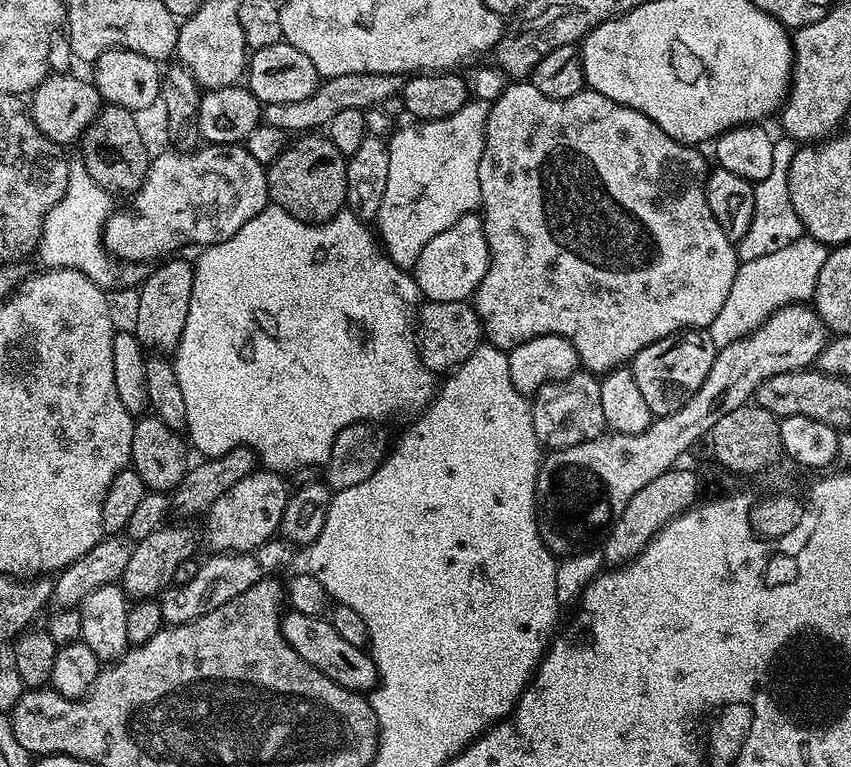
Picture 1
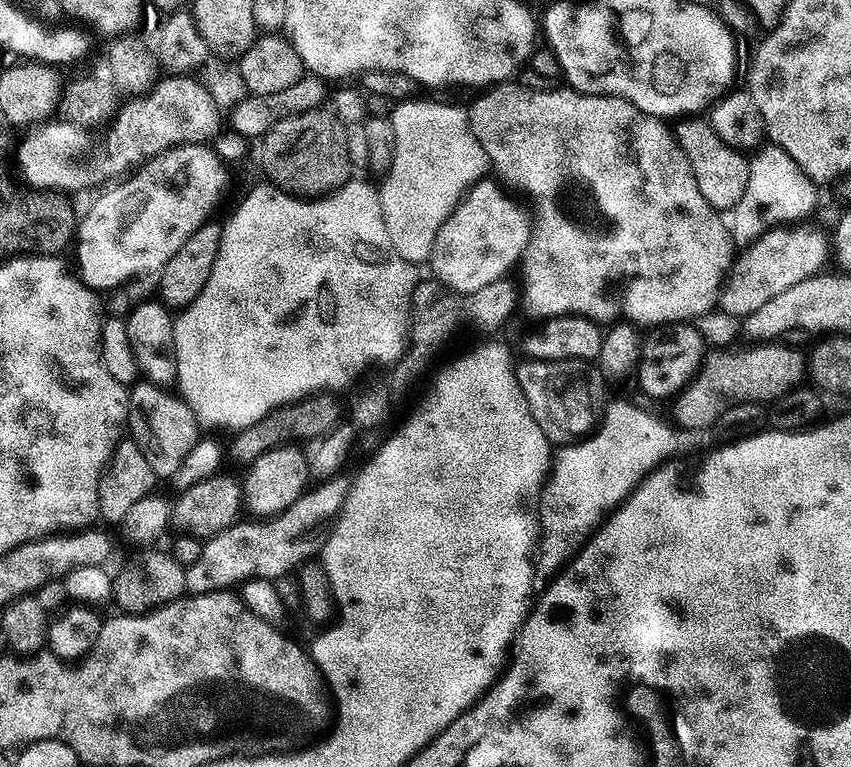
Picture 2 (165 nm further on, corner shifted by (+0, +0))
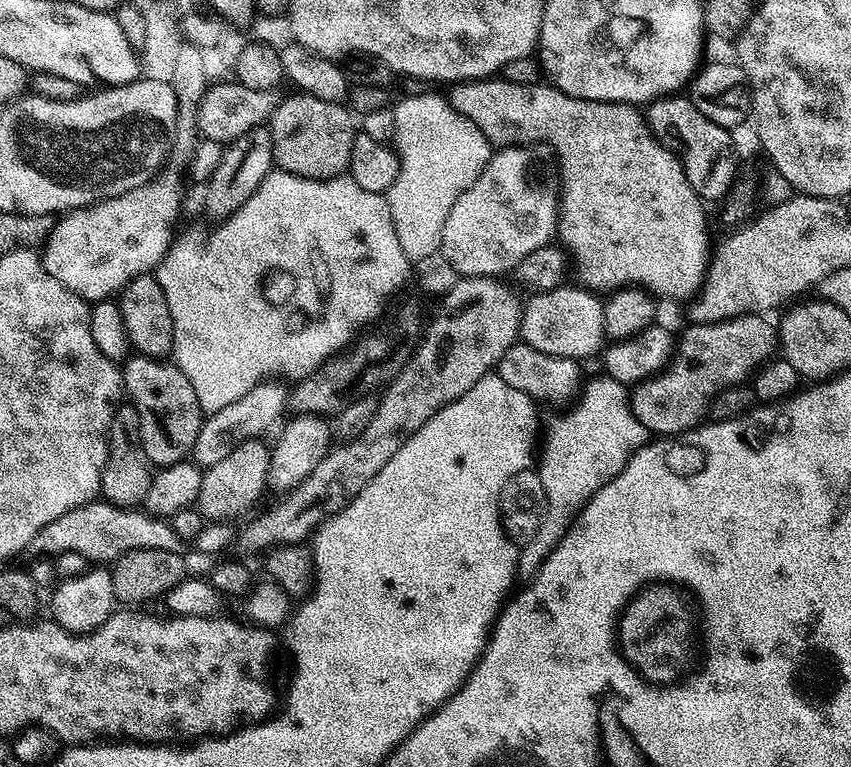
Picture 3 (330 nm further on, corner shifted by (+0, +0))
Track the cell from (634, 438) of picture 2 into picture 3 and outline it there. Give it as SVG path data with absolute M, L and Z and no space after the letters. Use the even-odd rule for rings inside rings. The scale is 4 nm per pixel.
M598 374L583 383L576 404L561 417L555 418L538 474L545 490L545 514L536 536L519 549L517 575L524 580L535 576L542 561L553 552L554 546L565 536L566 530L598 490L613 480L630 456L649 443L650 434L632 412L627 387L616 379Z

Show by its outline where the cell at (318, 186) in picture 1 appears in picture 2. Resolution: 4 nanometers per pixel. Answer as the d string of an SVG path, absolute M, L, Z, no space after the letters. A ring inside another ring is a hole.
M328 110L303 112L279 120L259 141L263 179L297 198L329 196L353 179L354 169L346 150L346 128Z

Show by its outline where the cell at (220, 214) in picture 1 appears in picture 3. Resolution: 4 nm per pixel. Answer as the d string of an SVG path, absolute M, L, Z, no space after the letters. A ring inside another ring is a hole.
M160 174L121 196L100 200L86 208L77 208L75 212L61 215L53 223L52 233L42 245L45 270L54 274L66 290L89 302L111 301L132 280L155 273L174 243L172 227L180 216L180 182L175 176Z

